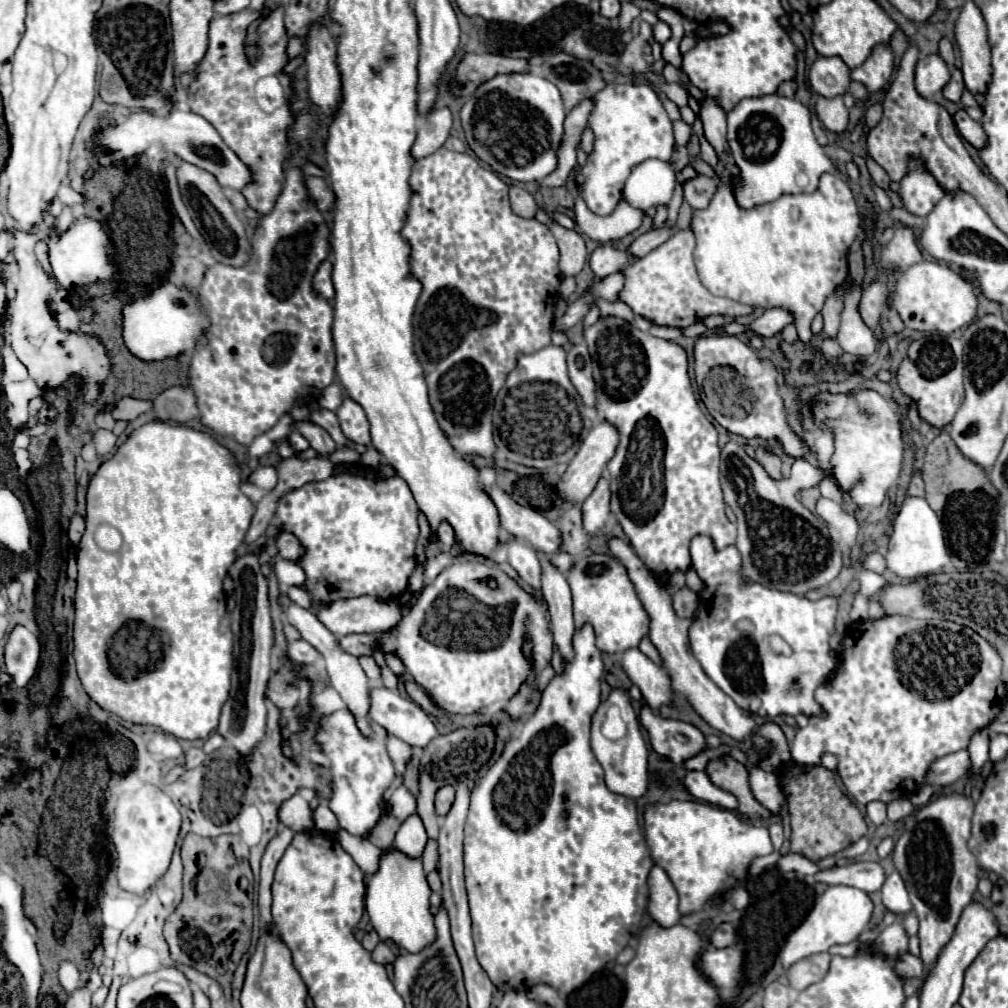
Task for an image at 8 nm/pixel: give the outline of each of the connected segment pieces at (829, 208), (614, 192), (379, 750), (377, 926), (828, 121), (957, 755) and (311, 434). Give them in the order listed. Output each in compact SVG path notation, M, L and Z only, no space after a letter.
M705 95L699 101L699 119L703 123L703 131L707 141L715 147L717 155L725 163L723 167L723 179L721 187L717 189L715 197L711 199L709 207L705 211L695 211L691 227L697 235L697 247L695 247L695 265L699 271L701 283L719 297L729 297L739 303L747 303L753 307L781 307L795 315L795 327L799 333L799 341L805 347L811 347L811 321L821 311L823 301L837 285L843 285L847 279L847 249L855 241L859 233L859 213L855 199L851 195L851 189L847 183L837 175L823 175L819 181L819 187L815 193L809 195L781 195L777 201L753 207L753 209L741 209L735 205L735 199L731 195L731 177L737 175L737 169L733 167L727 151L727 111L709 95Z
M645 83L607 85L595 95L595 109L589 117L589 127L595 133L595 149L587 157L577 183L583 183L587 207L597 215L609 215L623 197L623 185L635 165L657 157L669 161L675 149L671 119L667 117L657 93Z
M343 709L329 717L323 717L321 729L317 733L317 743L333 763L331 781L329 781L333 787L333 797L329 799L329 807L339 819L341 829L357 837L367 837L371 827L381 817L385 809L381 793L389 787L389 783L395 777L393 763L385 749L387 731L383 731L375 723L373 723L373 731L375 735L371 739L363 739L363 735L359 735L359 729L355 727L355 719L351 719L351 713Z
M383 849L377 871L367 879L365 909L371 925L381 941L393 941L407 953L419 953L429 947L435 937L435 917L431 913L431 887L419 857L409 857L399 849Z
M817 97L815 111L817 111L819 121L829 131L843 133L847 129L847 125L849 125L849 109L845 107L845 103L843 103L841 97L833 97L833 99Z
M955 751L951 755L945 755L943 759L937 759L931 765L931 771L927 773L927 783L935 785L935 787L945 787L945 785L953 785L955 781L967 777L971 771L971 757L969 753L963 751Z
M303 421L303 423L295 423L297 431L305 435L305 439L309 441L309 445L317 451L317 455L321 457L331 457L331 453L337 451L337 443L331 439L331 435L327 431L323 431L323 427L317 427L311 421Z

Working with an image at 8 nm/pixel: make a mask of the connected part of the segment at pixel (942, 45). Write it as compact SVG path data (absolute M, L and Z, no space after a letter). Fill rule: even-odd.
M943 37L943 39L939 41L939 55L945 59L945 63L947 63L949 67L953 67L953 61L955 61L955 55L953 55L953 43L951 43L947 37Z

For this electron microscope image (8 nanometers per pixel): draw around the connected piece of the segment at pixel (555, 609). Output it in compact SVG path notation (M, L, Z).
M539 557L541 563L541 583L543 599L551 615L551 633L559 653L565 659L571 659L571 635L575 631L573 613L571 613L571 591L563 573L547 559Z

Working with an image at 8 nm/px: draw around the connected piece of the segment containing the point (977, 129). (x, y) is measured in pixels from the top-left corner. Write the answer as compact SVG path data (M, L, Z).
M959 109L959 111L955 113L953 121L955 121L957 131L961 133L961 137L963 137L965 141L969 141L975 149L983 149L983 147L987 145L987 135L985 135L981 123L973 121L973 119L967 115L967 111Z

